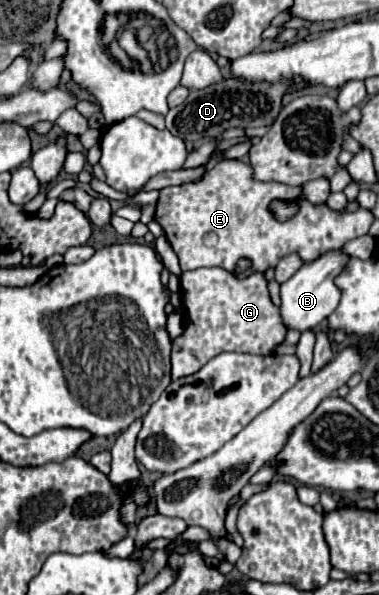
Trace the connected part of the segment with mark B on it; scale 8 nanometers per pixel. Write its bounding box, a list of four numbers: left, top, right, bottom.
[279,250,347,332]

